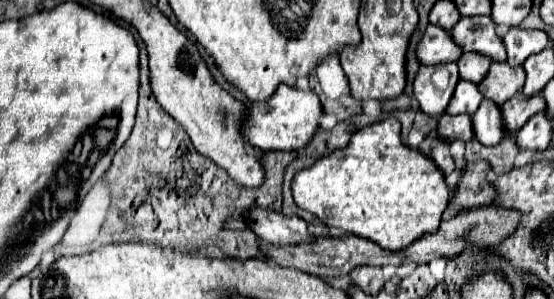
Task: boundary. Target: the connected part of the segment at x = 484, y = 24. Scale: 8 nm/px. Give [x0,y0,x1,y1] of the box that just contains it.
[451,16,505,62]

